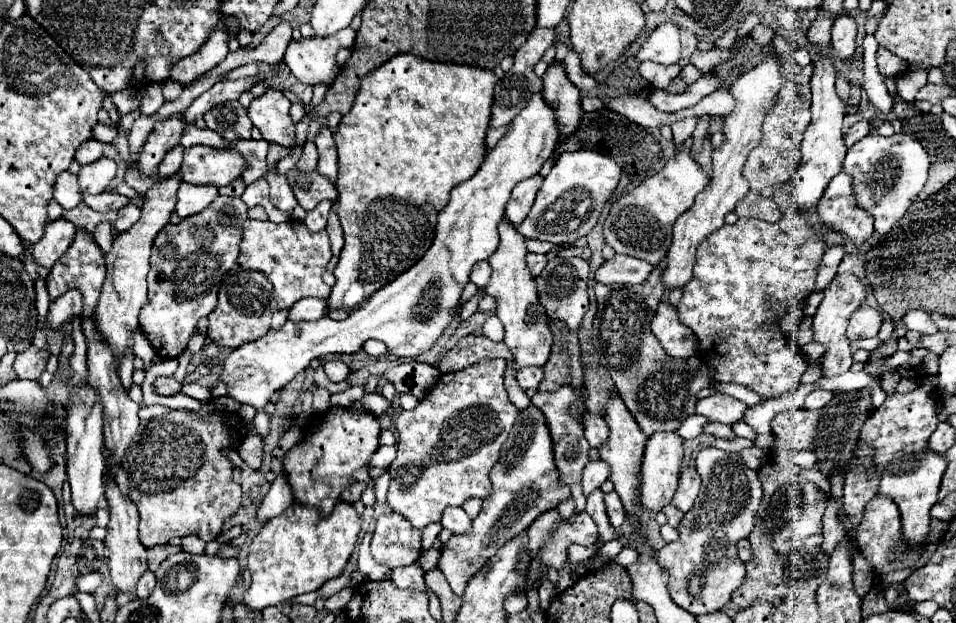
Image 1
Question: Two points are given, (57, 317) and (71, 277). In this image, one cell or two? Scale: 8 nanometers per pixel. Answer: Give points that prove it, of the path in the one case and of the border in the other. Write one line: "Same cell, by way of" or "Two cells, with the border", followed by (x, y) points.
Two cells, with the border (51, 300), (56, 300), (57, 298), (60, 298), (60, 295), (64, 295), (66, 291), (77, 289), (78, 291), (80, 291), (83, 297), (83, 316)

